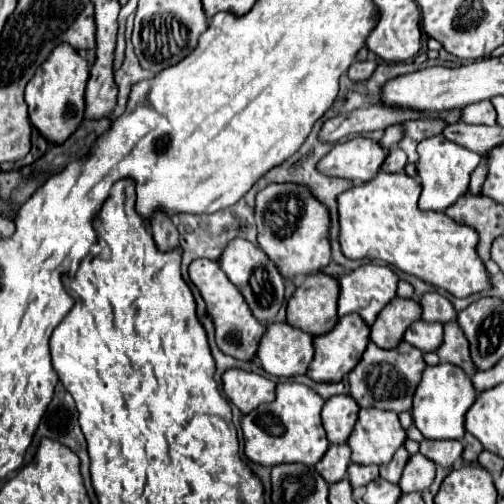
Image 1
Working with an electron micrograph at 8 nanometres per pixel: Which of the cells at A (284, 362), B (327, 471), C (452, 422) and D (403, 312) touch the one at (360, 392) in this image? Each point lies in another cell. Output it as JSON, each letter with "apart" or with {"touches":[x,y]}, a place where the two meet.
{"A":"apart","B":"apart","C":{"touches":[415,388]},"D":{"touches":[383,347]}}

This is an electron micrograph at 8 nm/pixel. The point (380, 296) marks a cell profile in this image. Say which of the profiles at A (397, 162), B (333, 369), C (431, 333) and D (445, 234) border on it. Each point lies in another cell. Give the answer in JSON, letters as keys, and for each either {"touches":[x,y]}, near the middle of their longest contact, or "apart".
{"A":"apart","B":{"touches":[357,314]},"C":"apart","D":{"touches":[382,263]}}

